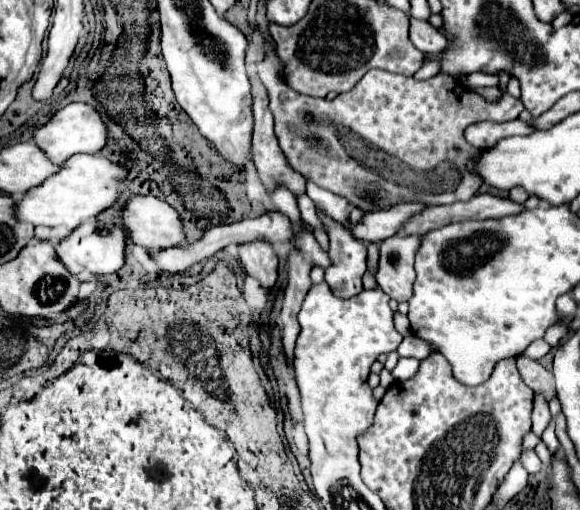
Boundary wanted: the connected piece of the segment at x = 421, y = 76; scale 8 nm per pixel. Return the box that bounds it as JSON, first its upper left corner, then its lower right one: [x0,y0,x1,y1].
[414,57,440,80]

